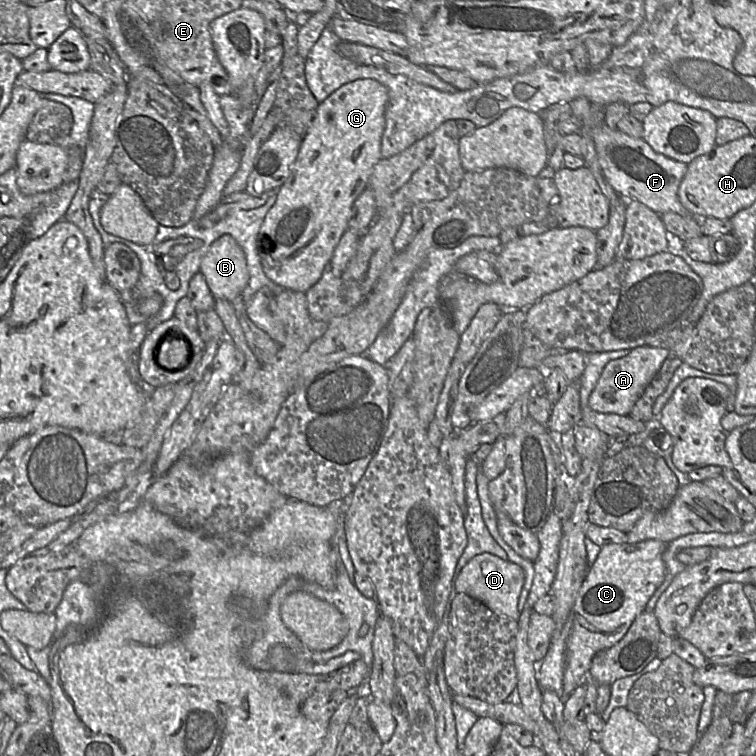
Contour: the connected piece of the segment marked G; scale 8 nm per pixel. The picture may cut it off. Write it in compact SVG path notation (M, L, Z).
M374 79L346 83L319 103L316 115L302 138L296 161L284 184L277 190L275 204L267 213L258 236L258 250L263 271L275 284L306 293L321 278L333 252L349 227L355 200L367 188L373 167L381 157L387 88Z

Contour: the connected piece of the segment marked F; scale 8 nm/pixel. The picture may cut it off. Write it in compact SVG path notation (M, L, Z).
M605 122L597 125L591 135L603 174L621 198L639 201L658 214L692 215L678 197L687 164L655 152L643 138L632 138L618 129L609 128Z

